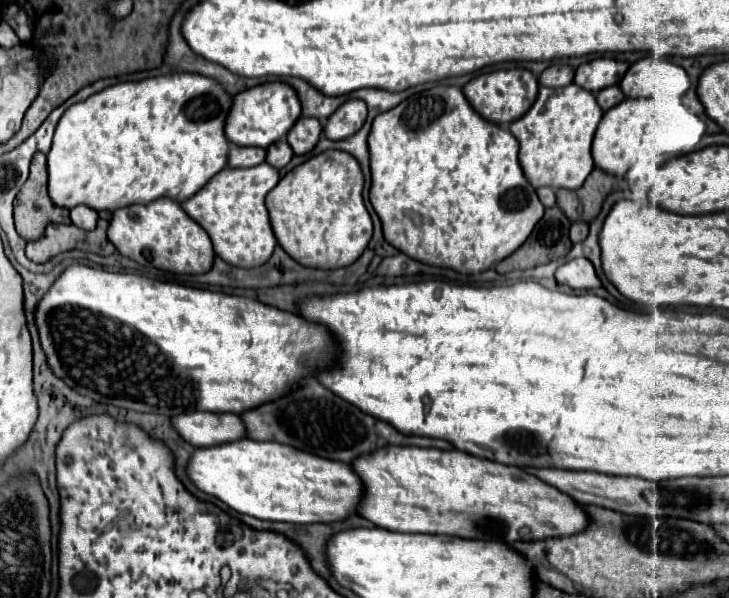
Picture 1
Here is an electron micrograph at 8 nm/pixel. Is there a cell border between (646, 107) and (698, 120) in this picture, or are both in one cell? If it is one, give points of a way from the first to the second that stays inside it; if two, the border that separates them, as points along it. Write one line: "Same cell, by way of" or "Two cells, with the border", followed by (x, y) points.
Same cell, by way of (669, 121)

